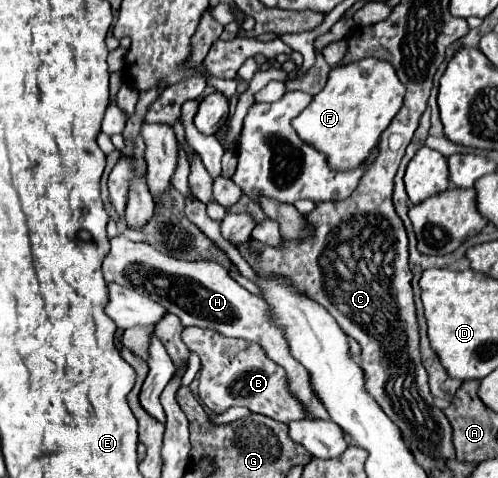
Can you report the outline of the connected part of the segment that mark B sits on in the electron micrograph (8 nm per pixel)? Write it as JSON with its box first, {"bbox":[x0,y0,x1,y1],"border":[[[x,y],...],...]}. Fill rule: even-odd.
{"bbox":[183,327,305,423],"border":[[[185,327],[183,329],[185,345],[199,355],[201,371],[199,371],[199,397],[205,407],[213,413],[223,413],[229,407],[243,405],[253,413],[267,415],[271,419],[291,423],[305,419],[305,411],[301,403],[287,389],[285,369],[267,357],[263,347],[257,343],[249,343],[243,339],[229,339],[211,329],[201,327]]]}

